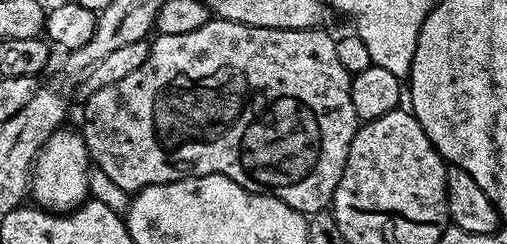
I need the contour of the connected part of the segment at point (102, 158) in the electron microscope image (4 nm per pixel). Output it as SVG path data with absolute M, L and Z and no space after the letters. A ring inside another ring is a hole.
M208 18L201 29L193 29L193 33L177 33L176 35L156 34L150 40L147 56L129 77L121 77L121 81L113 81L113 85L105 85L91 95L86 96L83 107L83 127L81 134L92 164L105 177L113 180L113 185L134 193L162 183L176 183L182 179L195 179L199 175L224 175L229 181L237 181L254 195L272 195L277 201L285 201L289 209L297 209L308 217L318 211L326 211L332 206L337 181L341 181L341 173L345 169L345 161L349 157L349 145L355 132L361 126L361 120L353 109L351 96L351 74L341 65L337 58L335 39L327 36L323 29L306 31L305 29L269 29L247 27L233 21Z

